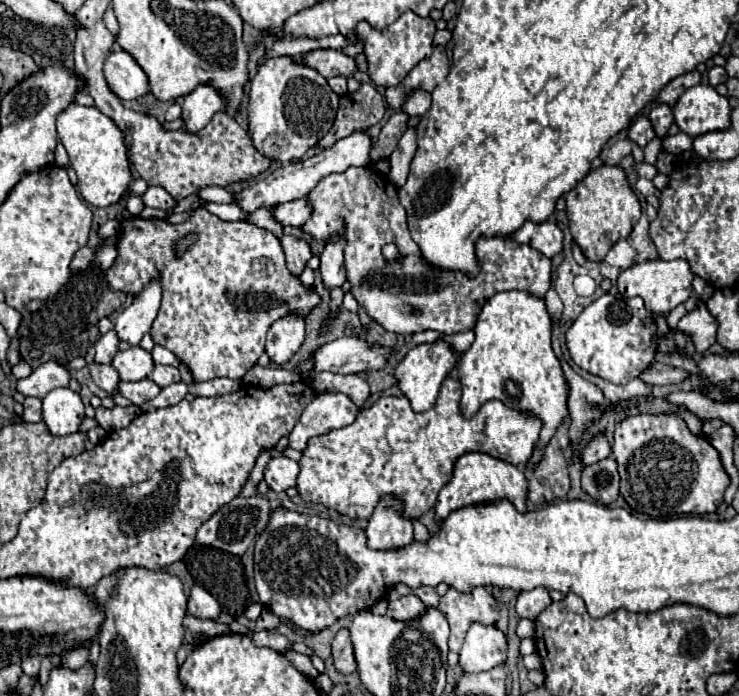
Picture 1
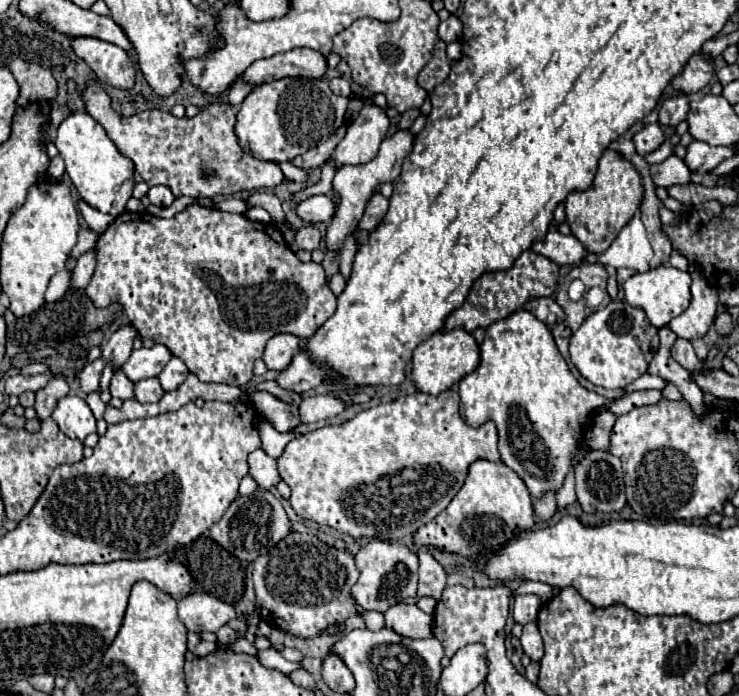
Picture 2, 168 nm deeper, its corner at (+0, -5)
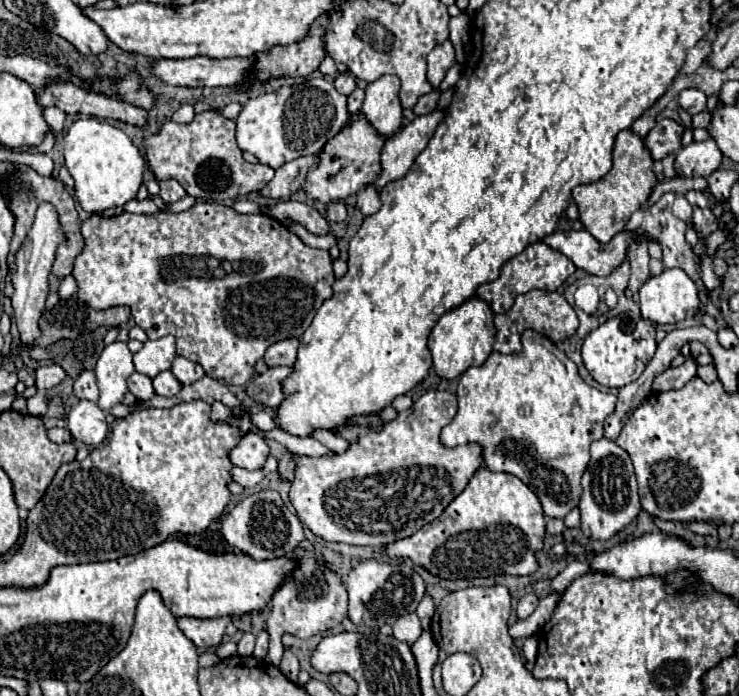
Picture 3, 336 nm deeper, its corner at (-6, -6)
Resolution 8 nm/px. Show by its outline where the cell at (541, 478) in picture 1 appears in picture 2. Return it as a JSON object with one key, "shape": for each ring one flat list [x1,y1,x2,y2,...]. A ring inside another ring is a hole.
{"shape":[[543,493,543,497,533,499,533,511,539,519,547,521,553,517,553,513,557,511,557,501,555,501,555,493]]}

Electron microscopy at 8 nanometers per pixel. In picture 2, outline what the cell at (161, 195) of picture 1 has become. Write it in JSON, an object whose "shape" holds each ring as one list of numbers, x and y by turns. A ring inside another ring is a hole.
{"shape":[[157,185,157,187,151,187,149,193,147,193,149,201,153,205,159,205,159,207,169,207,173,203,173,193,169,191,169,187,163,187,163,185]]}

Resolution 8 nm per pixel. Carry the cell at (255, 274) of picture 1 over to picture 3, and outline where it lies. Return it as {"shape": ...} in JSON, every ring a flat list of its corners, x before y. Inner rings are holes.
{"shape":[[197,202,193,204,189,210,183,210,179,214,165,214,165,212,157,212,151,216,145,214,129,214,129,212,121,212,117,216,99,216,93,214,87,220,81,222,81,234,85,240,85,246,81,250,81,254,77,254,75,262,73,262,73,278,77,280,77,298,85,304,89,304,91,308,97,310,105,310,105,308,113,308,119,304,131,306,133,318,137,322,139,328,145,330,145,334,149,338,161,338,165,334,173,334,177,338,177,354,197,362,203,366,205,374,221,380,225,384,247,384,251,380,251,376,255,374,253,364,263,358,265,350,285,338,299,338,311,324,315,312,319,310,319,306,331,298,333,290,333,258,327,250,319,250,319,248,311,248,305,242,301,242,301,238,297,238,289,228,285,228,279,220,265,216,265,214,239,214,229,206,217,204,217,202]]}

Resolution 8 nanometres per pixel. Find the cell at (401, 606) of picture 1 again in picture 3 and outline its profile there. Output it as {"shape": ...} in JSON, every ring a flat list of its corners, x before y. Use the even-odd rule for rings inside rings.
{"shape":[[405,614,393,624,393,636,401,642,413,644,421,636,421,632,423,630,421,630,421,622,419,622,417,614]]}

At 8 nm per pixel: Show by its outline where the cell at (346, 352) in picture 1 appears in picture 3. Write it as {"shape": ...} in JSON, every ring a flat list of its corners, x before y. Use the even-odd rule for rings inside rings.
{"shape":[[269,368,265,374,257,374,247,382,247,396,263,406,277,408,283,400,281,382,287,378,289,368]]}

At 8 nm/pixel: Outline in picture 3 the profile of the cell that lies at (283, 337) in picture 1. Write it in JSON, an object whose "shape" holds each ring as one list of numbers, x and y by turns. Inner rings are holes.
{"shape":[[297,338,281,340,267,348,263,360,267,366,293,366,293,362,297,358,297,348,299,348]]}

